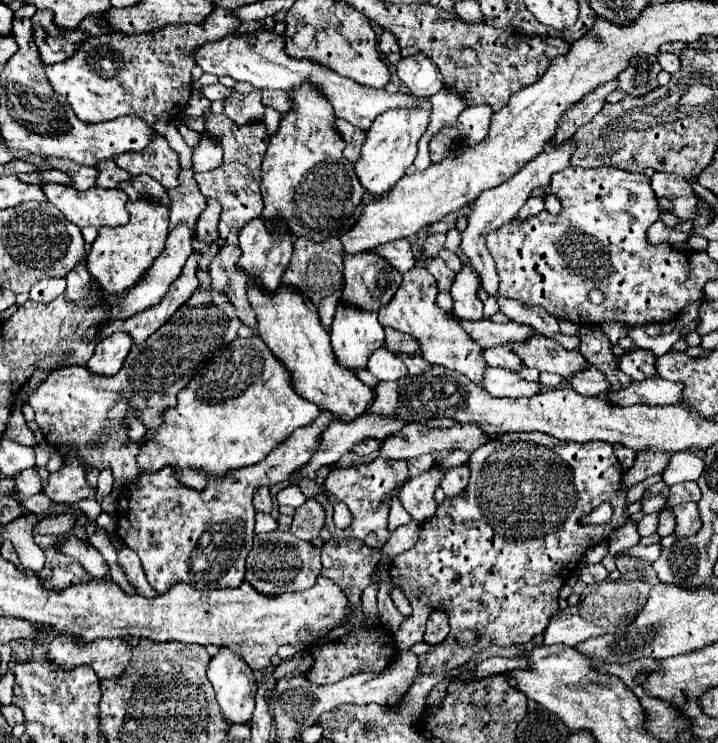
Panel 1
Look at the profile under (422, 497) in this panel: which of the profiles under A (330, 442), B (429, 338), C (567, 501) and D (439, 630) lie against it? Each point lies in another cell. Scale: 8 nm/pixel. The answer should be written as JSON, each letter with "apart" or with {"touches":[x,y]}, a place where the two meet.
{"A":"apart","B":"apart","C":{"touches":[432,516]},"D":"apart"}

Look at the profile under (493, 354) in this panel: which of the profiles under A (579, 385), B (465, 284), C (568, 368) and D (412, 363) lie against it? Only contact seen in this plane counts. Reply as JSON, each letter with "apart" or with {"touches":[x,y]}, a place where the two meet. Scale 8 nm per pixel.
{"A":"apart","B":"apart","C":{"touches":[515,355]},"D":"apart"}

